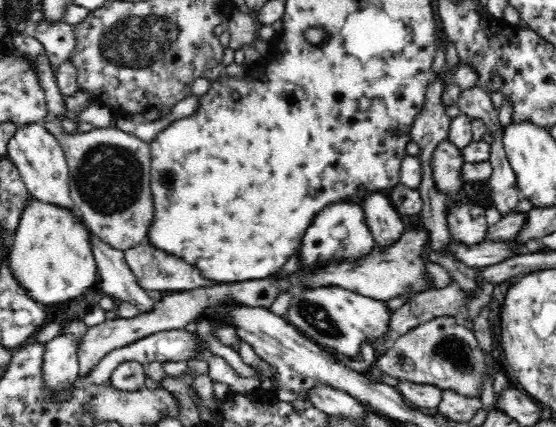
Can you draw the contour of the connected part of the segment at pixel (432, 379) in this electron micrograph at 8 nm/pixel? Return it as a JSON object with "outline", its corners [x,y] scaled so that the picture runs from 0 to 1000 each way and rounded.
{"outline":[[[788,740],[761,752],[736,770],[727,785],[712,792],[703,806],[682,815],[674,829],[676,864],[685,874],[694,874],[701,883],[719,890],[734,890],[745,897],[766,897],[795,909],[817,909],[817,913],[842,927],[862,930],[867,906],[887,895],[892,862],[885,869],[883,881],[874,878],[872,831],[858,815],[858,799],[845,768],[835,768],[820,759],[813,740]]]}

